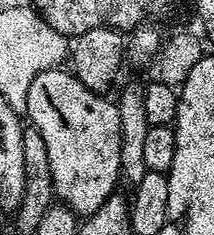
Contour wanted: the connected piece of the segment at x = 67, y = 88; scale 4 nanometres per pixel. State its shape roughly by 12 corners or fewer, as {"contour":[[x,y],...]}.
{"contour":[[63,67],[30,82],[55,199],[92,216],[122,180],[119,110]]}

